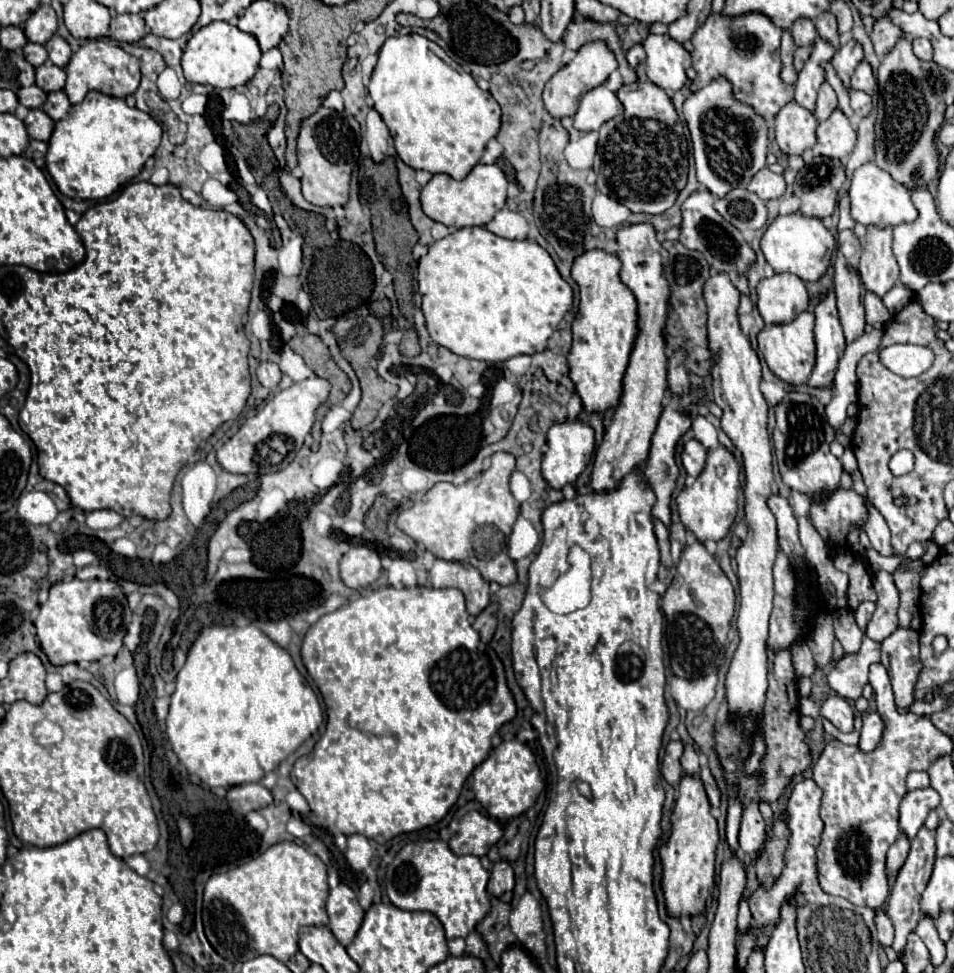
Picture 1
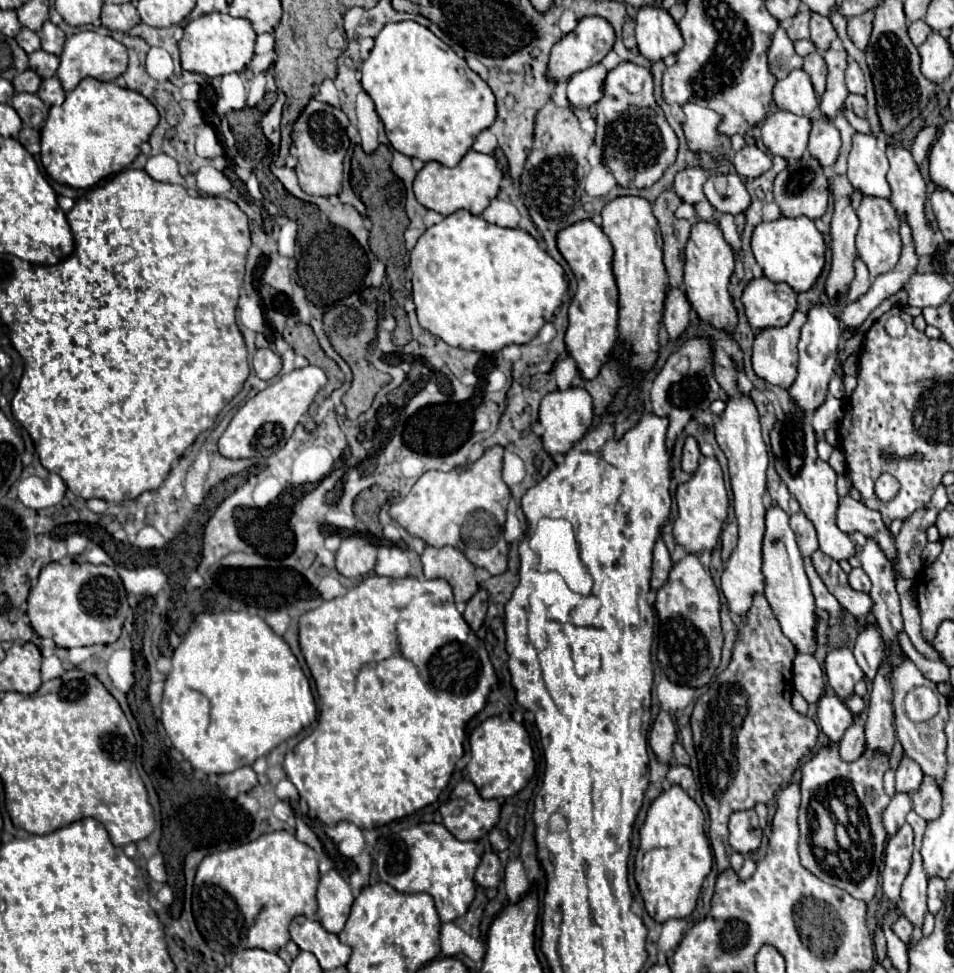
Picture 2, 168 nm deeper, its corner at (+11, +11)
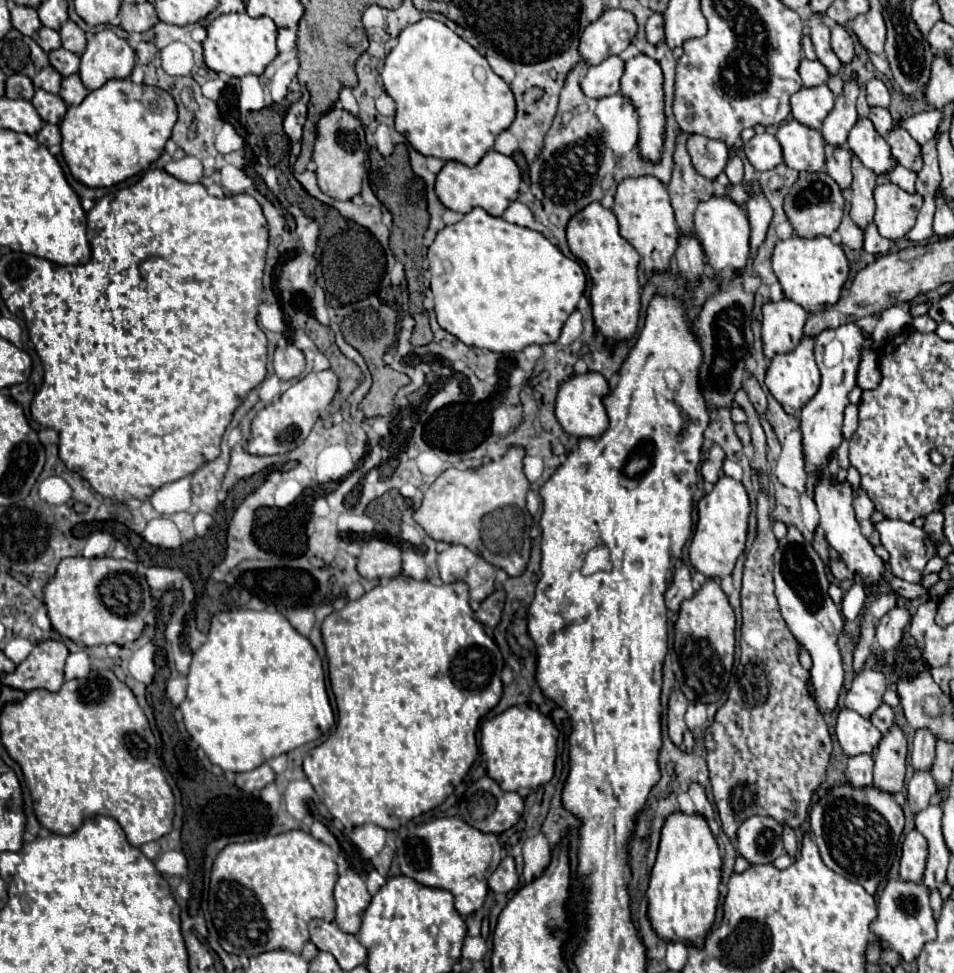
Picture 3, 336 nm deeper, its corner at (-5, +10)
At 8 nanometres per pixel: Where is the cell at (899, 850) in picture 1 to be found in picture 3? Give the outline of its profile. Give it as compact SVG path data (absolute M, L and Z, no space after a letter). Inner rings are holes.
M914 772L912 780L908 782L908 808L912 814L918 814L930 804L932 794L936 792L934 778L930 772Z

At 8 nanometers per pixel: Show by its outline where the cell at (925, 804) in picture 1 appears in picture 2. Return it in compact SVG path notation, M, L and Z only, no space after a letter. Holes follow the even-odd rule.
M902 755L900 765L896 769L896 791L904 791L904 793L912 795L920 787L922 777L924 777L924 773L922 773L920 765L914 759Z

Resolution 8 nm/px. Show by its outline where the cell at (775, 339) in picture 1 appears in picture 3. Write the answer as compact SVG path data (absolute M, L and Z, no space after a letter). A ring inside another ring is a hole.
M804 336L800 340L800 344L796 346L796 350L788 352L788 354L776 354L770 360L770 366L766 370L766 386L770 390L770 394L784 406L784 410L788 414L798 414L800 408L818 392L820 386L820 372L818 366L814 362L814 340L812 336Z

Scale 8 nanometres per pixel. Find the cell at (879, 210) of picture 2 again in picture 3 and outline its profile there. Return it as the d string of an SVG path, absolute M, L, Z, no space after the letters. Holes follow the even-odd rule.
M886 182L876 186L874 200L876 200L874 224L878 226L878 232L892 242L902 240L916 222L922 198L918 194L910 196L896 184Z

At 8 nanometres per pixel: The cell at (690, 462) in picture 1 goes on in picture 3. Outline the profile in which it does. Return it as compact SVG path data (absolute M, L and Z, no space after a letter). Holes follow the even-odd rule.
M714 444L710 448L708 458L702 464L702 476L704 476L706 482L714 484L720 478L720 474L722 474L722 460L724 460L724 450L718 444Z

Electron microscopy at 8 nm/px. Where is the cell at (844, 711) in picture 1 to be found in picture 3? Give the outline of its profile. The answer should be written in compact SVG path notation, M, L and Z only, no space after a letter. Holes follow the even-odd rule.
M842 708L838 712L836 736L848 756L872 752L882 738L880 730L876 730L868 718L860 718L860 714L848 708Z

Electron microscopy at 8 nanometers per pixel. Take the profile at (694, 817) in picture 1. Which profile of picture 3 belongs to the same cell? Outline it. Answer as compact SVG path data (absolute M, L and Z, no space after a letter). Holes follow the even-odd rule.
M670 814L664 822L658 856L650 874L648 886L648 916L656 934L668 942L686 940L702 946L706 932L714 924L718 886L722 872L722 856L718 842L700 814Z

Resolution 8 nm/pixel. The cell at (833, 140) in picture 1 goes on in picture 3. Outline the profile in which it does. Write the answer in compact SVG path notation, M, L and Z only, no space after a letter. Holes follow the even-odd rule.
M834 146L832 152L828 152L826 170L838 182L838 186L842 190L846 190L850 186L850 182L852 182L850 160L852 160L852 150L848 150L846 146Z

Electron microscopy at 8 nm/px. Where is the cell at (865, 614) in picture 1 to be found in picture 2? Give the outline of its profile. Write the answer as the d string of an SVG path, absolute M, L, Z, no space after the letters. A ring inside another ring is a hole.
M860 567L850 571L848 583L850 583L850 587L856 589L856 591L862 591L862 593L868 593L868 591L870 591L870 579L868 579L868 575L866 575Z

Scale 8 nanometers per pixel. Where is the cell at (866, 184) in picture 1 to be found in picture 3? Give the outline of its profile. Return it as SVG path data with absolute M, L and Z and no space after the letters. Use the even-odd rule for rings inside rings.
M868 118L858 120L856 126L850 130L848 148L876 176L890 174L894 170L894 166L896 166L896 160L892 156L892 148L888 146L886 138L876 132L876 128L872 126L872 122Z

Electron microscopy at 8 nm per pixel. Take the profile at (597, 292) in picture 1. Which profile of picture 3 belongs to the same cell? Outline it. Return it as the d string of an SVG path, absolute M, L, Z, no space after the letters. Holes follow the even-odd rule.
M594 202L588 204L582 212L578 212L566 228L568 236L568 246L570 252L582 260L588 268L588 274L592 278L592 292L590 292L590 304L592 304L592 314L594 314L594 326L596 330L604 336L606 346L614 348L622 340L630 340L636 332L638 324L638 312L640 312L640 282L638 282L638 252L618 234L618 222L612 210L606 210L602 204Z

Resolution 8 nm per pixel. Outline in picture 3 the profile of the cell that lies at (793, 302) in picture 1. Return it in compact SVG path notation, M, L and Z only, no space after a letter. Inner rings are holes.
M782 298L778 302L766 302L762 314L762 344L766 358L794 350L804 336L808 312L790 298Z

